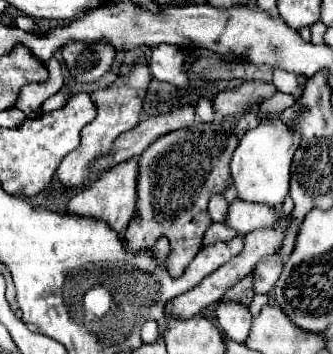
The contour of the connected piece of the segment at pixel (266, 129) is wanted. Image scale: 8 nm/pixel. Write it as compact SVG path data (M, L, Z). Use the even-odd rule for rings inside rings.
M263 121L257 127L249 129L231 159L231 173L233 185L239 191L243 201L251 203L267 203L267 205L281 205L289 193L289 179L291 179L291 161L293 153L301 145L301 135L291 133L291 129L283 121Z

